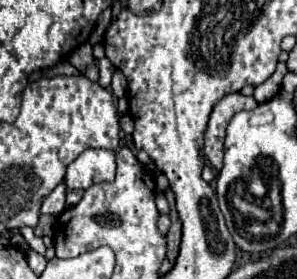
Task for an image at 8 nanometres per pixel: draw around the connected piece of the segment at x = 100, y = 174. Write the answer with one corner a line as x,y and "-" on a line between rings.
88,149
78,159
74,159
68,165
64,183
66,191
78,191
78,189
88,189
92,183
102,183
102,181
112,181
116,173
116,161
114,161
114,151
108,149

